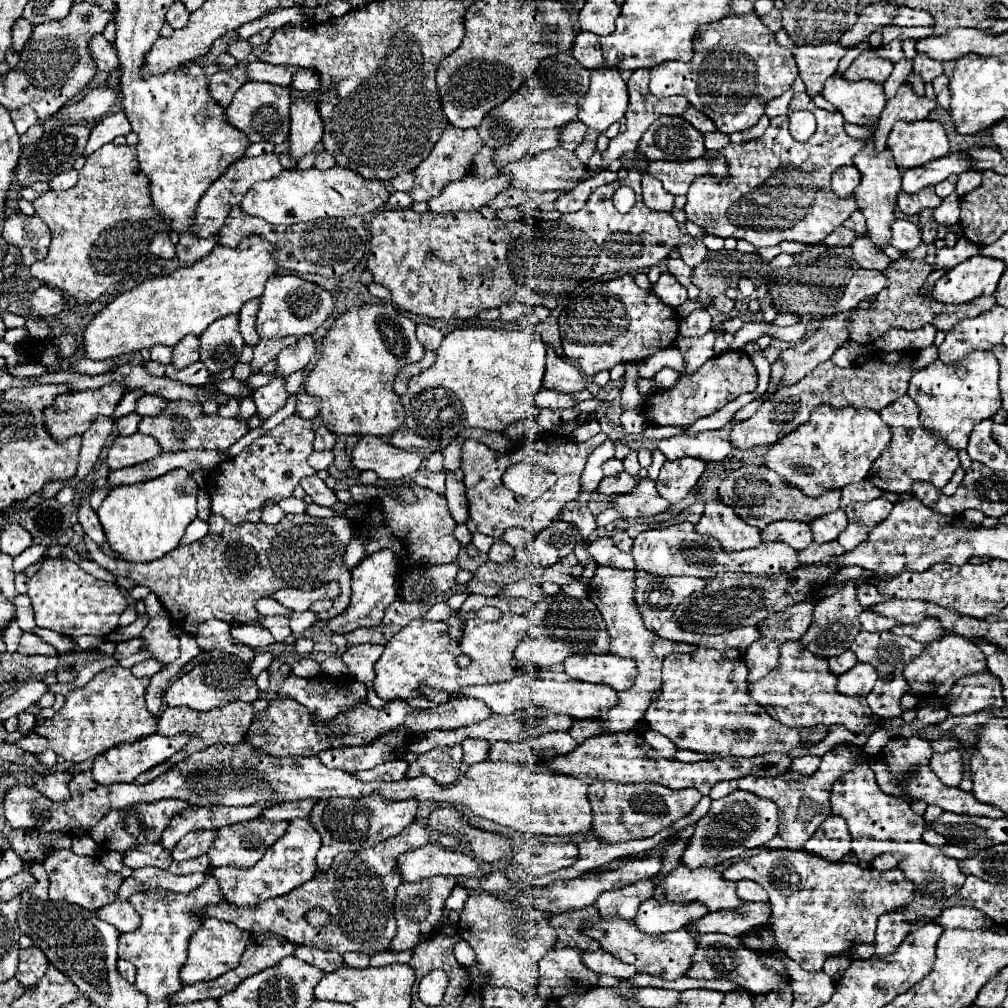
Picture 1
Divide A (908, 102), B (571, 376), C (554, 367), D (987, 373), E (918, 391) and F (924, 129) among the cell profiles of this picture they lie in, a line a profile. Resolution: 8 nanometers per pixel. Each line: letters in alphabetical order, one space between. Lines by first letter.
A
B C
D E
F

